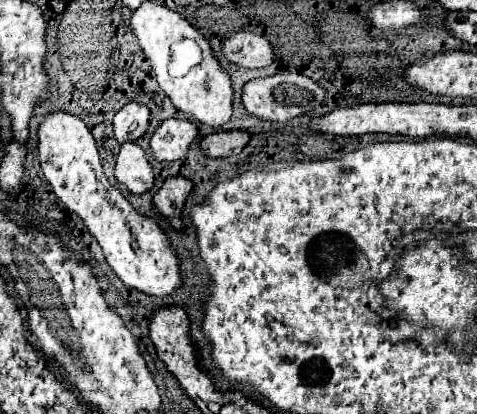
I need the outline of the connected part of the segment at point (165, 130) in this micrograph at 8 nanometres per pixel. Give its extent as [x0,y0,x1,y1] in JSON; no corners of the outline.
[150,119,198,161]

